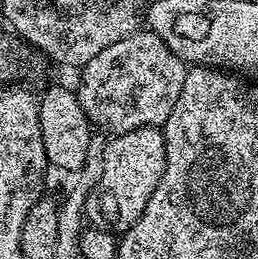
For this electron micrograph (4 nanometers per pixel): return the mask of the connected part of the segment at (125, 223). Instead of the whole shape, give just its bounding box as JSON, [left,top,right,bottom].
[85,125,165,235]

